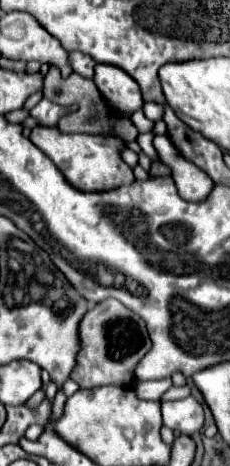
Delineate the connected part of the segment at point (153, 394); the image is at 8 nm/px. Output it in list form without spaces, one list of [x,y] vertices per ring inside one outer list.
[[[161,379],[161,381],[137,381],[133,385],[133,391],[139,399],[145,401],[159,401],[159,397],[171,387],[171,379]]]

